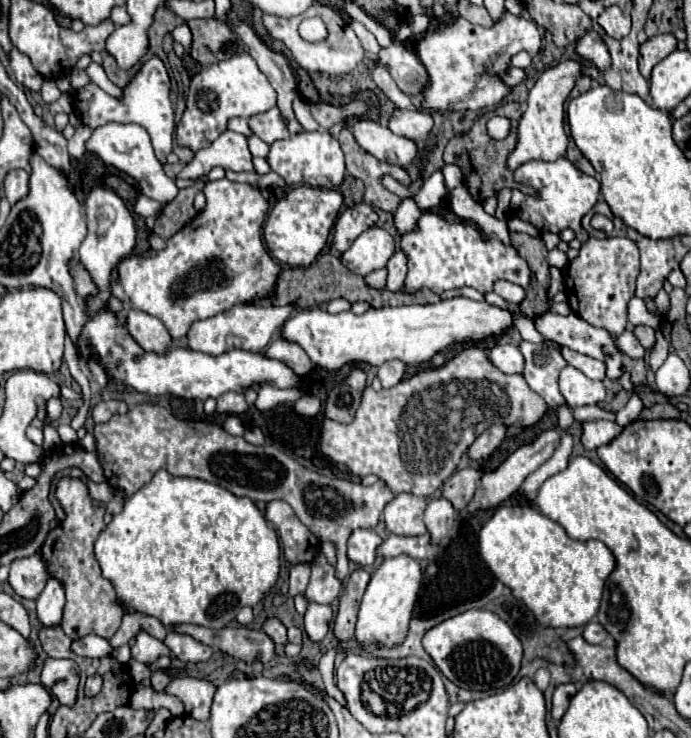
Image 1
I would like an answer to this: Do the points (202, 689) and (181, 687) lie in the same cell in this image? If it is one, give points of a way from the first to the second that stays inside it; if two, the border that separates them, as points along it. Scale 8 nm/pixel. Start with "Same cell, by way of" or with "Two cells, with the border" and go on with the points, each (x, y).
Same cell, by way of (192, 686)

